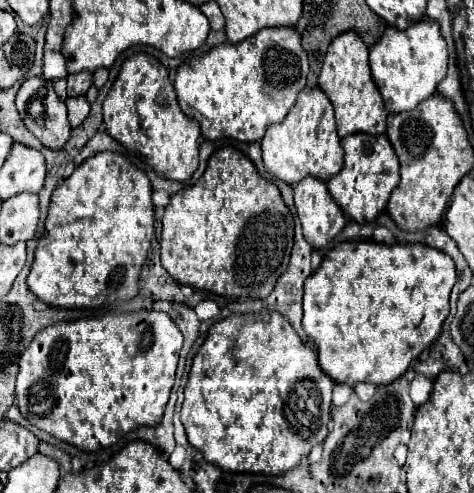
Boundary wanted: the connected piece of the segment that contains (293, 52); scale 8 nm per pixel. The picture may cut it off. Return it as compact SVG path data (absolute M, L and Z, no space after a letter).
M264 28L240 44L218 44L208 54L198 56L192 62L184 62L174 80L178 102L182 112L196 120L202 128L202 136L208 140L232 138L238 142L260 142L268 126L284 120L288 110L296 104L298 94L306 86L308 58L300 42L296 28Z

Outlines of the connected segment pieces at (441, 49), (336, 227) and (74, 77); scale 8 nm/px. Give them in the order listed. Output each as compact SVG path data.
M422 18L406 30L386 28L384 36L370 48L370 70L388 112L408 112L422 100L434 96L438 84L446 76L446 68L446 40L442 38L438 24L428 18Z
M308 176L296 184L294 202L304 238L314 250L324 248L346 226L344 212L340 212L322 180Z
M82 70L68 76L68 96L86 96L90 86L92 86L92 72Z

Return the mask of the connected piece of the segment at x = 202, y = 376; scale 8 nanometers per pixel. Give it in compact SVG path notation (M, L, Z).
M262 310L258 314L230 314L214 324L206 342L194 356L184 388L182 424L188 442L202 452L204 460L224 472L284 474L298 466L308 452L328 436L334 382L318 366L316 352L308 348L290 326L288 318Z

